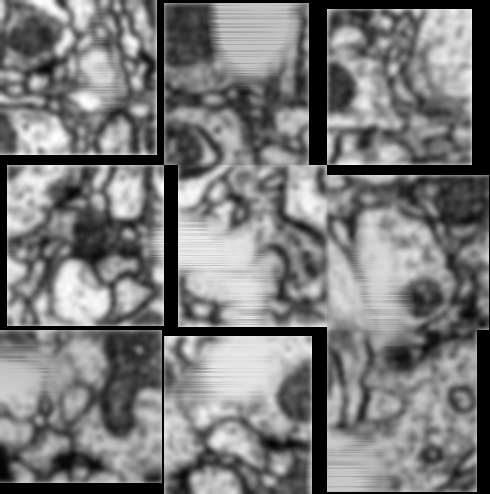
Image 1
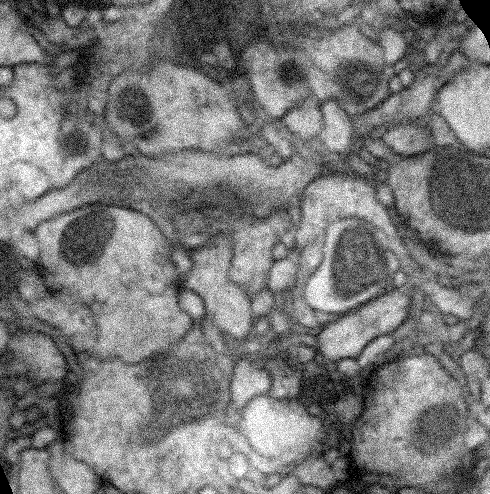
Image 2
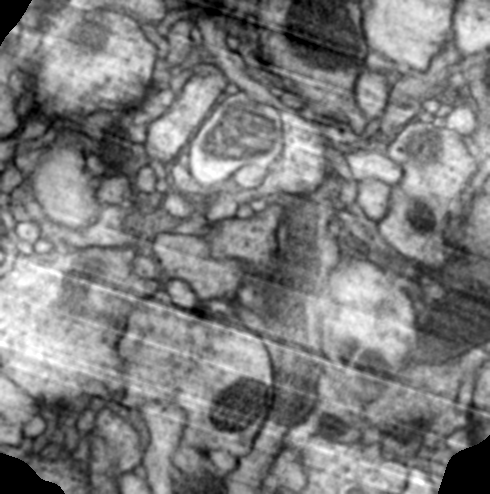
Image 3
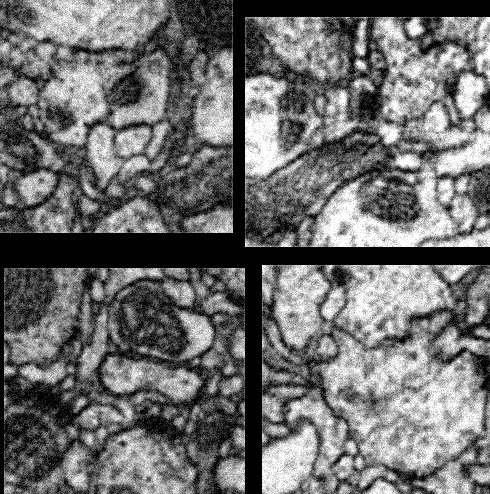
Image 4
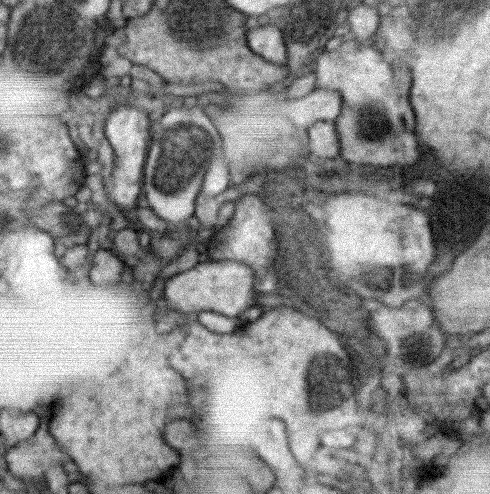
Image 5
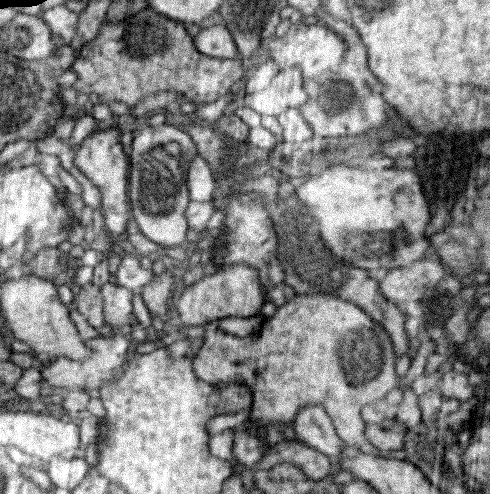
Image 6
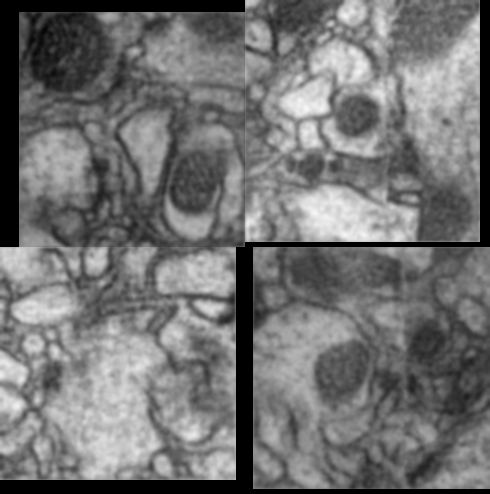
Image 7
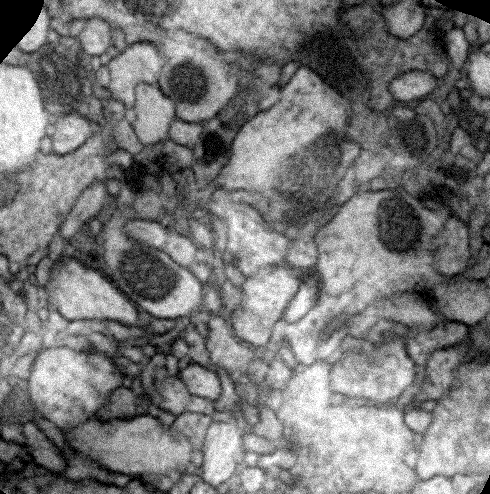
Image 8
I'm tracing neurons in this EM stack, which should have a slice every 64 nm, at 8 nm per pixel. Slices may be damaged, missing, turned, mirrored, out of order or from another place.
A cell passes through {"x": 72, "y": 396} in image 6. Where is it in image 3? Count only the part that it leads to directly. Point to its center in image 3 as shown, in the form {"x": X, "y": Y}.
{"x": 29, "y": 232}

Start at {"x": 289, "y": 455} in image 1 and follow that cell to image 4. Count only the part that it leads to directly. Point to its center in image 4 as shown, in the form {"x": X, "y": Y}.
{"x": 463, "y": 210}

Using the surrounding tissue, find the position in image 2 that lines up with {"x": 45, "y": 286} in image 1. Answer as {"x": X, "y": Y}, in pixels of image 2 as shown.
{"x": 294, "y": 451}

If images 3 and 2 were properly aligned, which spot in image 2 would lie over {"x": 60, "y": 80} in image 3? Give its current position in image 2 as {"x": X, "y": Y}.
{"x": 390, "y": 449}

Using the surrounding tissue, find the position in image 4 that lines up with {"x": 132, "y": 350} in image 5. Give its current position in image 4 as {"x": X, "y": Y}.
{"x": 353, "y": 388}

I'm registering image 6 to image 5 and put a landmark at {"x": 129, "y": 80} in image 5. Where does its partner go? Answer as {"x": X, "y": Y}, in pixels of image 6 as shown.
{"x": 92, "y": 113}

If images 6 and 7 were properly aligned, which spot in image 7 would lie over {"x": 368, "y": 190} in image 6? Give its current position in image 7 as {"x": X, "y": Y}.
{"x": 367, "y": 216}

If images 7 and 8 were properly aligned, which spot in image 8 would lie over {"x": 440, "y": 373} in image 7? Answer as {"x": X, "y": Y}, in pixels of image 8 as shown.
{"x": 448, "y": 141}

